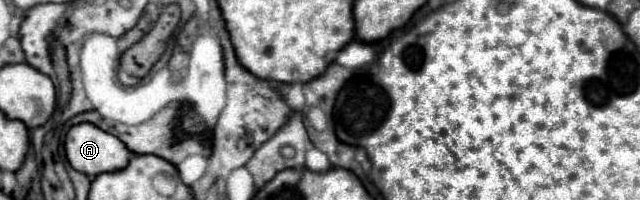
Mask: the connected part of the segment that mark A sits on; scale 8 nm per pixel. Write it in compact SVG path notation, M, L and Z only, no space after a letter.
M89 122L77 124L67 132L65 154L69 164L87 176L121 170L131 158L131 152L119 138Z

